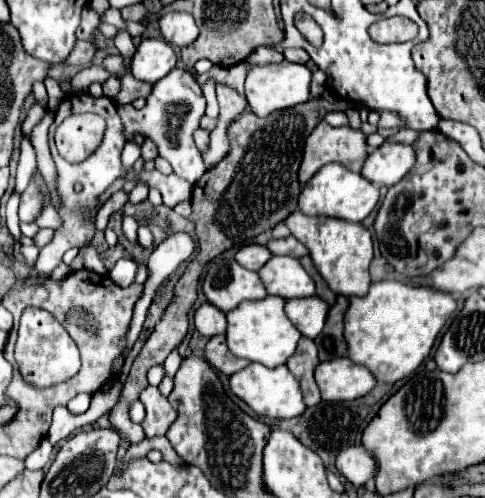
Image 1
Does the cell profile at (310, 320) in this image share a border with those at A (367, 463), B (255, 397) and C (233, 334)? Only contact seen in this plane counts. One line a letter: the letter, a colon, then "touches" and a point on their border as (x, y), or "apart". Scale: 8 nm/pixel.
A: apart
B: apart
C: touches (290, 320)

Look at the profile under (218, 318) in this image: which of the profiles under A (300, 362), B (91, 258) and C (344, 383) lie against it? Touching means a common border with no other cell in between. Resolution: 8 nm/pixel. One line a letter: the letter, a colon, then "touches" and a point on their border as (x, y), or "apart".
A: apart
B: apart
C: apart

